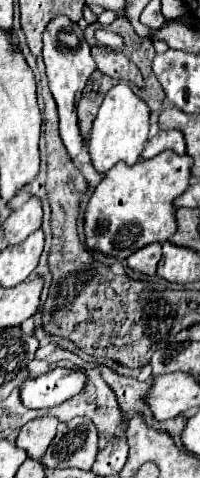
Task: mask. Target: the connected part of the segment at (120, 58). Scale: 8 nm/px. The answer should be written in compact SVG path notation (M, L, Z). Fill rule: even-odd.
M94 46L92 48L92 54L94 54L94 60L96 60L98 70L102 70L104 74L108 74L112 78L120 78L120 80L130 80L130 82L134 82L138 86L144 84L142 82L142 74L136 68L136 64L132 64L122 52Z

